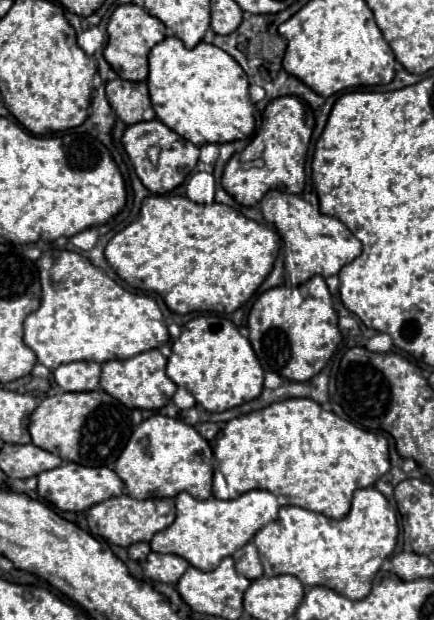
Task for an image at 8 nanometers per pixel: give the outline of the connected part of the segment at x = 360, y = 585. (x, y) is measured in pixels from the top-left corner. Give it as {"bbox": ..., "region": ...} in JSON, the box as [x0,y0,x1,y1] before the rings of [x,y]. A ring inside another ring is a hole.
{"bbox":[254,487,398,599],"region":[[[366,487],[366,489],[354,491],[352,509],[344,519],[330,519],[322,513],[314,513],[302,507],[282,507],[278,517],[254,535],[254,545],[258,547],[266,575],[290,573],[298,577],[302,585],[308,585],[308,587],[322,585],[348,599],[362,599],[370,593],[372,579],[382,567],[382,561],[394,553],[396,539],[398,539],[396,511],[390,507],[388,499],[378,489]]]}

